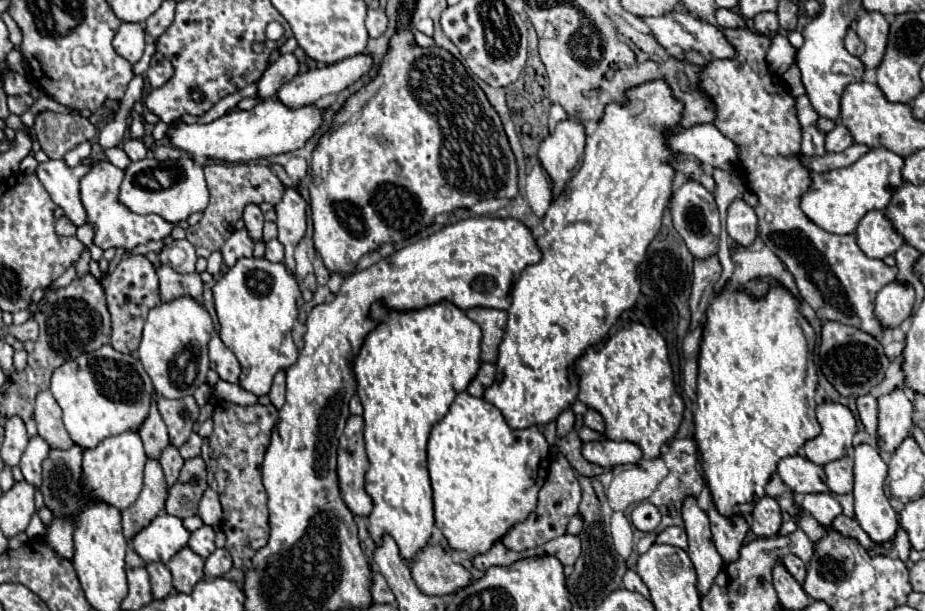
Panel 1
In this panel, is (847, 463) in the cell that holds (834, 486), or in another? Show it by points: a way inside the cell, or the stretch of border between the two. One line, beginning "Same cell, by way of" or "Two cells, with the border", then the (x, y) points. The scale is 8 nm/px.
Same cell, by way of (847, 475)

